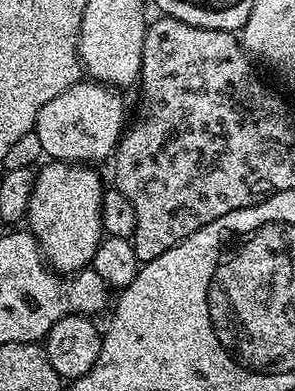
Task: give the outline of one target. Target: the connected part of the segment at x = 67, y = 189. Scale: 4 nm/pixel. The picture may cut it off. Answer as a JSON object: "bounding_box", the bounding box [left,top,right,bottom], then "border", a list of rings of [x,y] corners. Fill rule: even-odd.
{"bounding_box":[25,160,105,274],"border":[[[51,160],[38,169],[35,177],[25,224],[39,243],[44,260],[60,274],[84,271],[90,265],[99,241],[105,236],[101,222],[105,183],[93,169],[91,164]]]}

